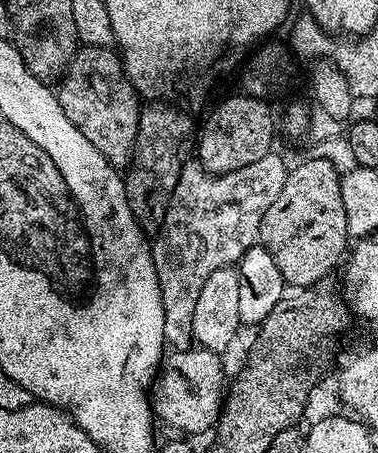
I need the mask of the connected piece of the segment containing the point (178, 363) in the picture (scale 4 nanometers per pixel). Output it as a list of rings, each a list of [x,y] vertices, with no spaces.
[[[192,348],[190,350],[172,349],[164,357],[163,365],[157,375],[157,381],[150,393],[153,413],[160,423],[180,430],[180,435],[203,434],[214,427],[219,420],[219,412],[225,401],[225,382],[223,386],[223,362],[214,350]]]

